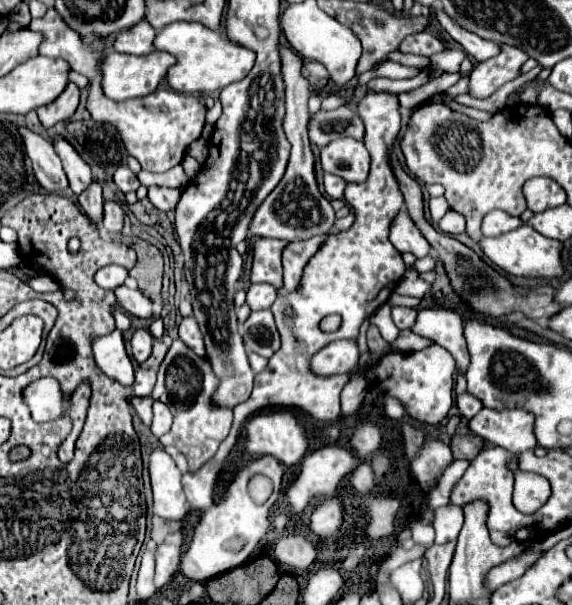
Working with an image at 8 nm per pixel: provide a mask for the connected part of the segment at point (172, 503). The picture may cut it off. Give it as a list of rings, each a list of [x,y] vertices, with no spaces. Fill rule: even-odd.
[[[368,93],[358,103],[358,113],[366,125],[364,145],[358,139],[352,137],[340,137],[320,151],[322,169],[326,173],[338,175],[348,183],[344,189],[344,201],[354,211],[354,223],[350,229],[336,233],[334,237],[328,237],[326,243],[318,249],[318,253],[308,261],[302,285],[294,293],[286,293],[278,297],[272,305],[272,313],[276,319],[276,327],[282,337],[282,347],[270,357],[268,367],[256,375],[254,391],[252,395],[240,403],[234,409],[234,421],[228,437],[220,443],[216,455],[206,461],[196,471],[186,471],[184,477],[180,469],[176,467],[174,459],[164,449],[154,449],[150,455],[150,479],[152,479],[152,491],[154,491],[154,513],[162,519],[180,521],[188,507],[186,499],[192,509],[204,509],[206,505],[212,505],[212,491],[218,473],[228,461],[228,455],[238,439],[238,433],[244,425],[244,421],[262,407],[282,405],[282,407],[298,407],[306,413],[310,413],[318,421],[332,423],[340,417],[340,391],[344,389],[350,374],[330,375],[330,377],[314,377],[304,373],[304,363],[310,361],[310,357],[336,339],[358,339],[358,329],[366,317],[370,317],[380,307],[380,277],[402,277],[406,271],[406,265],[402,261],[402,255],[394,249],[394,245],[388,241],[390,225],[396,219],[400,207],[404,205],[402,193],[398,189],[398,183],[394,181],[394,173],[390,169],[390,157],[388,149],[392,149],[392,143],[400,131],[400,111],[398,111],[398,99],[394,93]],[[338,313],[342,317],[342,327],[336,333],[324,333],[318,329],[318,323],[322,317]]]

